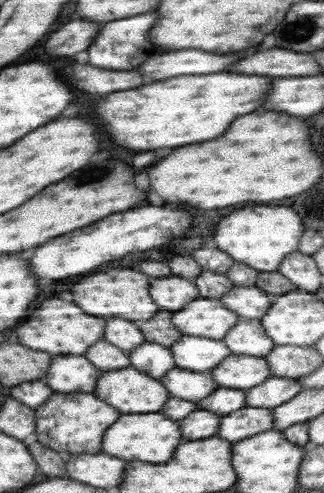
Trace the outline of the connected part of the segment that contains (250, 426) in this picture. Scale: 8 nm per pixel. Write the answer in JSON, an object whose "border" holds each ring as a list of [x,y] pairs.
{"border":[[[244,407],[222,417],[218,437],[226,441],[240,441],[274,429],[274,411],[265,408]]]}

